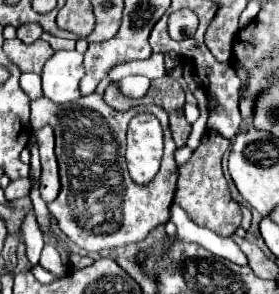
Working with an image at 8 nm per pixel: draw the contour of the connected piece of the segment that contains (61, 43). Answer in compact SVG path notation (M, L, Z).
M44 32L41 35L41 39L47 40L50 46L54 51L58 50L74 50L76 41L72 39L65 39L65 38L59 38L55 37L49 33Z

